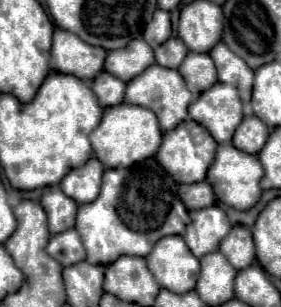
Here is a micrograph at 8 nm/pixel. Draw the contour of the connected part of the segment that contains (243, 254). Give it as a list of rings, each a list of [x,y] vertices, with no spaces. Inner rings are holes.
[[[234,225],[230,235],[222,239],[220,253],[226,255],[234,269],[244,269],[254,263],[254,243],[252,233],[244,225]]]

